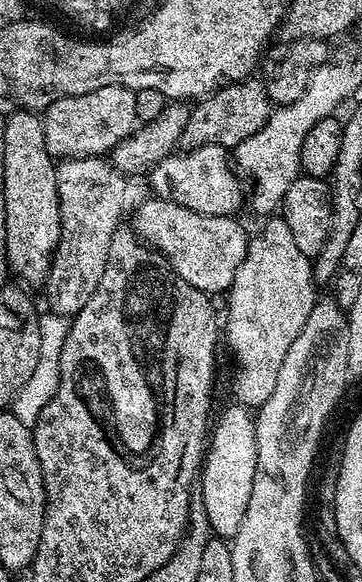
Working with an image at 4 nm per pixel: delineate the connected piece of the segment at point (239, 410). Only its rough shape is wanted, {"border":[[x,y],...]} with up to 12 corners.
{"border":[[244,405],[216,418],[199,473],[209,530],[232,540],[257,468]]}

